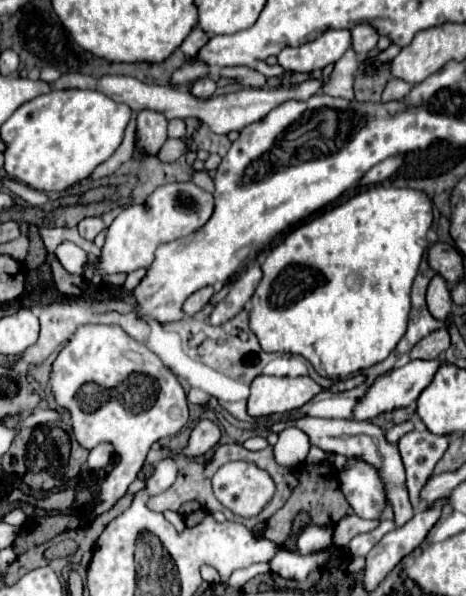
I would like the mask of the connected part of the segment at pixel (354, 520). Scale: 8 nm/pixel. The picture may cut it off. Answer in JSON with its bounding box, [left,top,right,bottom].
[333,515,379,547]

